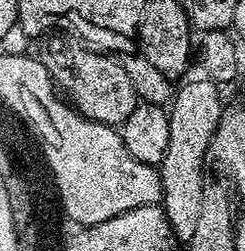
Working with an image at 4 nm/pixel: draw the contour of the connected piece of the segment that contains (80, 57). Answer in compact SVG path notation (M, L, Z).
M59 35L46 39L42 40L44 43L39 47L39 59L43 62L42 70L50 73L56 88L70 100L75 110L84 119L107 123L113 128L122 125L125 117L133 113L137 102L135 86L131 80L132 72L121 69L121 65L117 65L115 59L90 51L78 42L70 43Z

